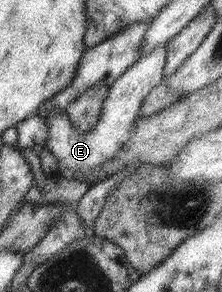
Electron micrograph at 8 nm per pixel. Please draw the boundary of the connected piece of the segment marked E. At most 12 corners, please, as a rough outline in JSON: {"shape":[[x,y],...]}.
{"shape":[[167,44],[108,88],[100,119],[75,131],[48,110],[45,149],[59,172],[90,173],[130,137],[163,82]]}

